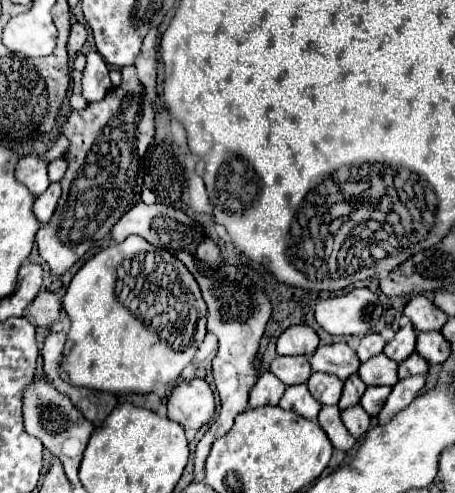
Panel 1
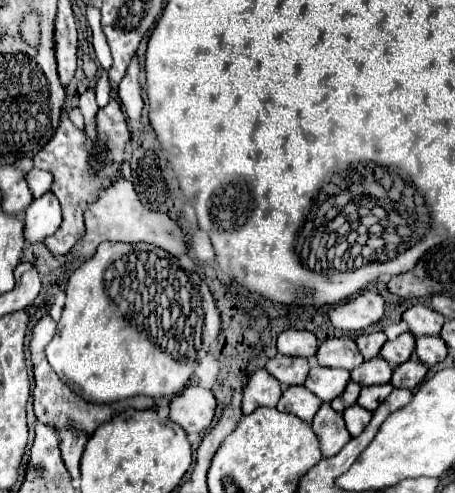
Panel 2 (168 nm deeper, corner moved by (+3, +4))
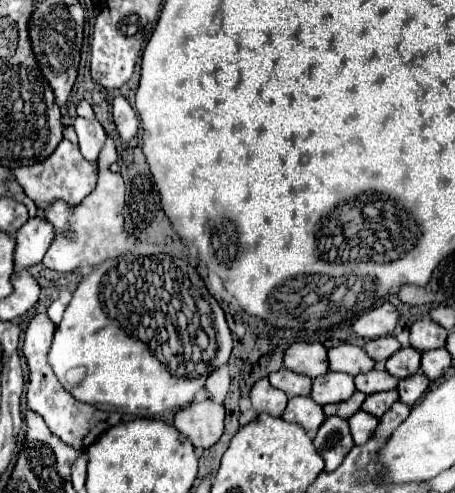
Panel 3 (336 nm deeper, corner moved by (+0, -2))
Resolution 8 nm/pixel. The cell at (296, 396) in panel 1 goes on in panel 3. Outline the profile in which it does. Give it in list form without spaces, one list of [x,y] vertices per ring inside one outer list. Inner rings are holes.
[[[291,397],[287,403],[287,409],[281,415],[285,421],[301,423],[301,427],[309,433],[315,433],[319,425],[325,419],[323,407],[319,403],[313,403],[311,397]]]

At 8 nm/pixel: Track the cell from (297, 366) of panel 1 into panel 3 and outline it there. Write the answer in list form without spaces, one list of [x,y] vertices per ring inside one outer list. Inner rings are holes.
[[[279,369],[279,371],[271,373],[269,381],[273,383],[273,387],[285,391],[289,397],[311,393],[311,377],[297,375],[295,371],[289,371],[289,369]]]

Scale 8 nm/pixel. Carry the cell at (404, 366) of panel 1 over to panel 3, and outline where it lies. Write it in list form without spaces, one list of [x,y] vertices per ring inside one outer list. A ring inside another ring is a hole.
[[[417,371],[415,375],[399,379],[399,385],[397,385],[399,401],[407,405],[415,405],[425,395],[427,389],[429,389],[429,379],[423,375],[423,371]]]

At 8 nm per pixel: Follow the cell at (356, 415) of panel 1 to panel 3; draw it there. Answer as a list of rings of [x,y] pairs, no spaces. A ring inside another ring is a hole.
[[[357,411],[351,419],[349,419],[349,427],[351,427],[351,435],[355,445],[363,445],[369,441],[369,437],[373,435],[375,427],[377,427],[379,419],[365,413],[365,411]]]

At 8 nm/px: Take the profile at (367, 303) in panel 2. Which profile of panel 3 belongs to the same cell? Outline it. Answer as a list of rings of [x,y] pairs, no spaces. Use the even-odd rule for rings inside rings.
[[[383,303],[375,309],[369,309],[353,319],[351,329],[363,339],[375,339],[389,335],[397,325],[397,311],[391,303]]]

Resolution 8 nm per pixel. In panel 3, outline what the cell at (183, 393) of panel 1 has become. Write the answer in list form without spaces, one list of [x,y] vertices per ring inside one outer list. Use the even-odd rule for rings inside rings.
[[[213,401],[191,403],[189,407],[177,411],[175,427],[199,449],[207,449],[217,443],[223,433],[225,409]]]

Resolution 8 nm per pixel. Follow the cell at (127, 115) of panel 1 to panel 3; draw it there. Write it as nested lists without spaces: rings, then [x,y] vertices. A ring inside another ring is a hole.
[[[63,139],[53,151],[53,155],[49,155],[41,163],[13,169],[13,175],[17,177],[25,193],[35,201],[37,209],[43,211],[45,207],[49,207],[49,203],[53,203],[53,199],[61,199],[69,203],[69,207],[75,207],[77,203],[81,203],[81,199],[85,199],[93,191],[97,183],[97,161],[89,163],[87,159],[81,157],[79,145],[71,143],[69,139]]]

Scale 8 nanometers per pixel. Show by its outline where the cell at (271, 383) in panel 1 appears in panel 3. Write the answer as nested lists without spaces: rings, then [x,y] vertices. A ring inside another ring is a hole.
[[[261,379],[261,381],[257,381],[253,385],[253,389],[251,389],[251,409],[247,409],[239,417],[239,423],[247,425],[261,413],[269,413],[273,417],[281,417],[283,409],[287,407],[287,399],[289,397],[285,393],[277,391],[267,379]]]

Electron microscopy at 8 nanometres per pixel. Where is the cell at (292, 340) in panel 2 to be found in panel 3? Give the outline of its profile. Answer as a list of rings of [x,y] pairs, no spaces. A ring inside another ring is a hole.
[[[293,343],[283,357],[287,369],[309,375],[311,379],[329,371],[327,349],[321,343]]]

